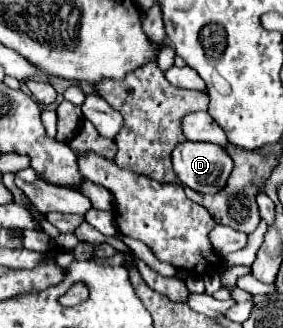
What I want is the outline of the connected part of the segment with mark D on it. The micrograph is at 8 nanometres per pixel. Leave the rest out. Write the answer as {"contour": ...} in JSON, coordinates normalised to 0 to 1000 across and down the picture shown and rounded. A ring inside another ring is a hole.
{"contour":[[[654,433],[611,457],[611,512],[668,573],[753,591],[795,567],[816,530],[816,476],[760,439]]]}

